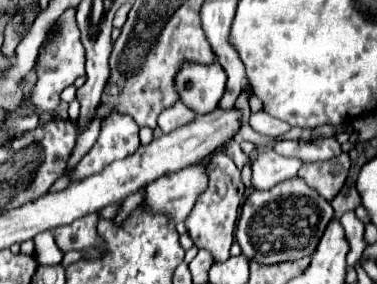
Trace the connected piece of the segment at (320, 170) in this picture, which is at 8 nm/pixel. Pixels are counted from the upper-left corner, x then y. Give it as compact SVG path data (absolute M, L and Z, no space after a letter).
M339 154L337 158L325 160L325 162L317 162L317 164L303 164L299 170L299 176L313 188L317 190L327 202L331 202L341 186L347 180L347 172L349 172L349 156L347 154Z

